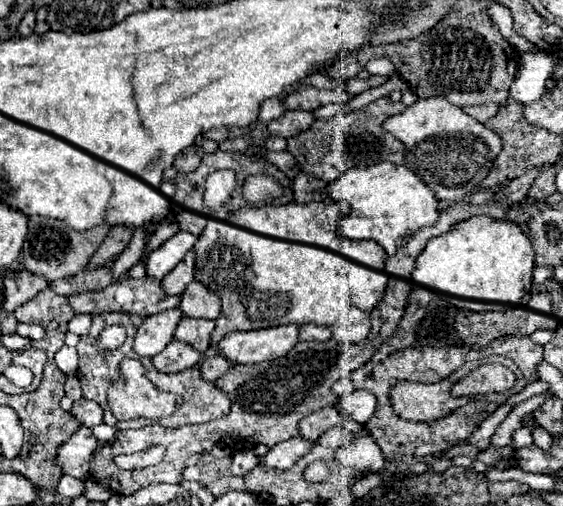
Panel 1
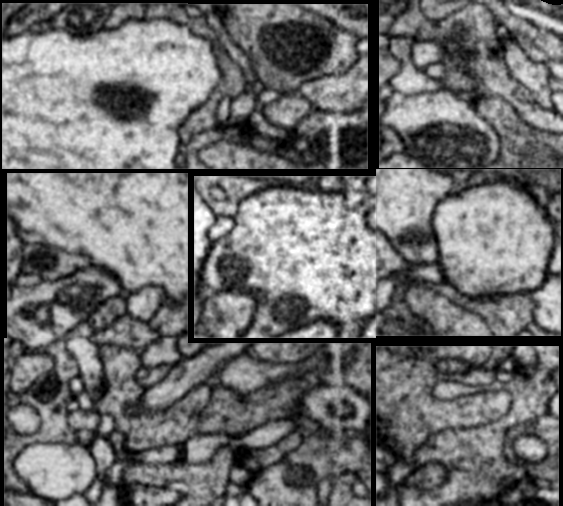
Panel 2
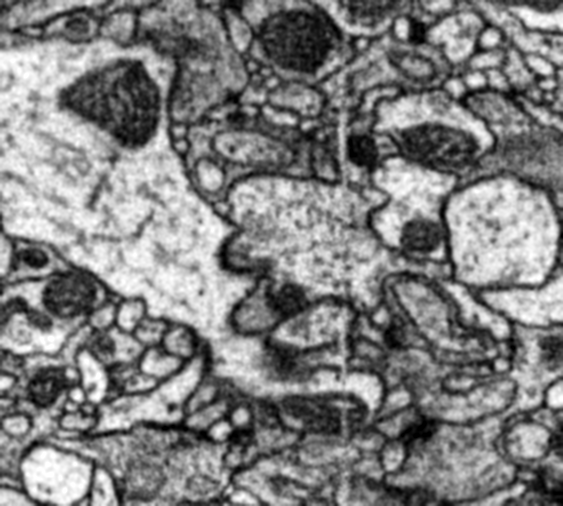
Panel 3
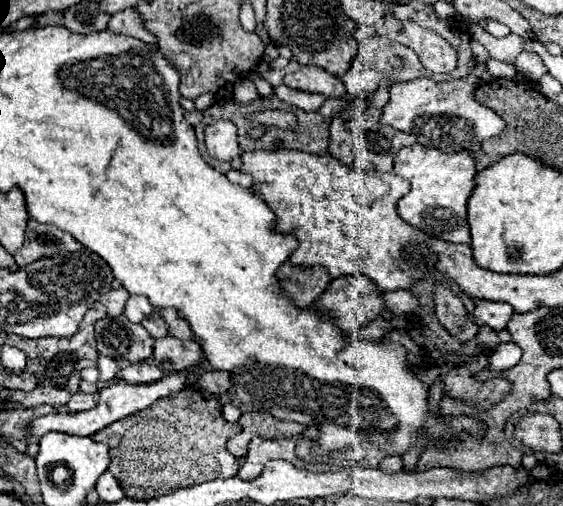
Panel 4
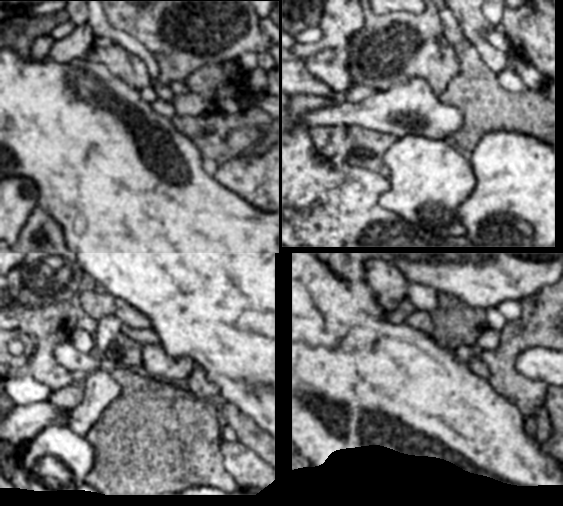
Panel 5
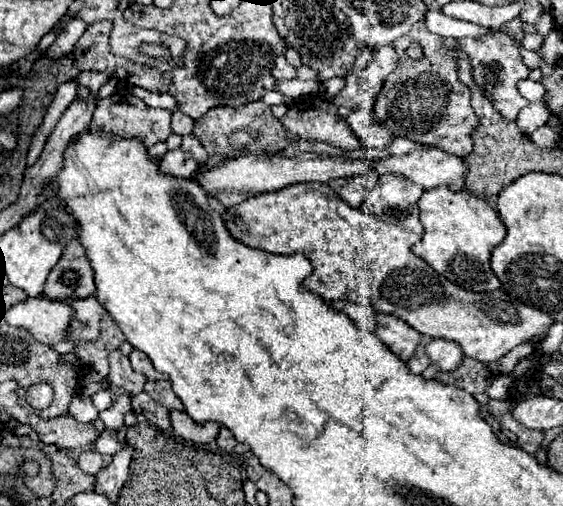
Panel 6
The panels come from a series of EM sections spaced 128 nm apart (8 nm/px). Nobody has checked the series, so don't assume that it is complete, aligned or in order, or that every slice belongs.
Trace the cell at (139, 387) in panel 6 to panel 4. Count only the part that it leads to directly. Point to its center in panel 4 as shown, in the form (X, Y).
(115, 300)

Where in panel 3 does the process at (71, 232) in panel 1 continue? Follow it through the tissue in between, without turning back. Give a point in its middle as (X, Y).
(33, 260)

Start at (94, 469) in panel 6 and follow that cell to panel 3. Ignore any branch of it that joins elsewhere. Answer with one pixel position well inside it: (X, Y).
(68, 422)

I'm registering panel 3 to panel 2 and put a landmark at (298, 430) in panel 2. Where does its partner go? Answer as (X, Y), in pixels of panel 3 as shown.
(303, 425)

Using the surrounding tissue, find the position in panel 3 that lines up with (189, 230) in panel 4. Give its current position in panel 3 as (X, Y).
(175, 248)

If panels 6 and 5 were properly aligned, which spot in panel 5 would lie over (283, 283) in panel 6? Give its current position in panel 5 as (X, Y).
(263, 239)

